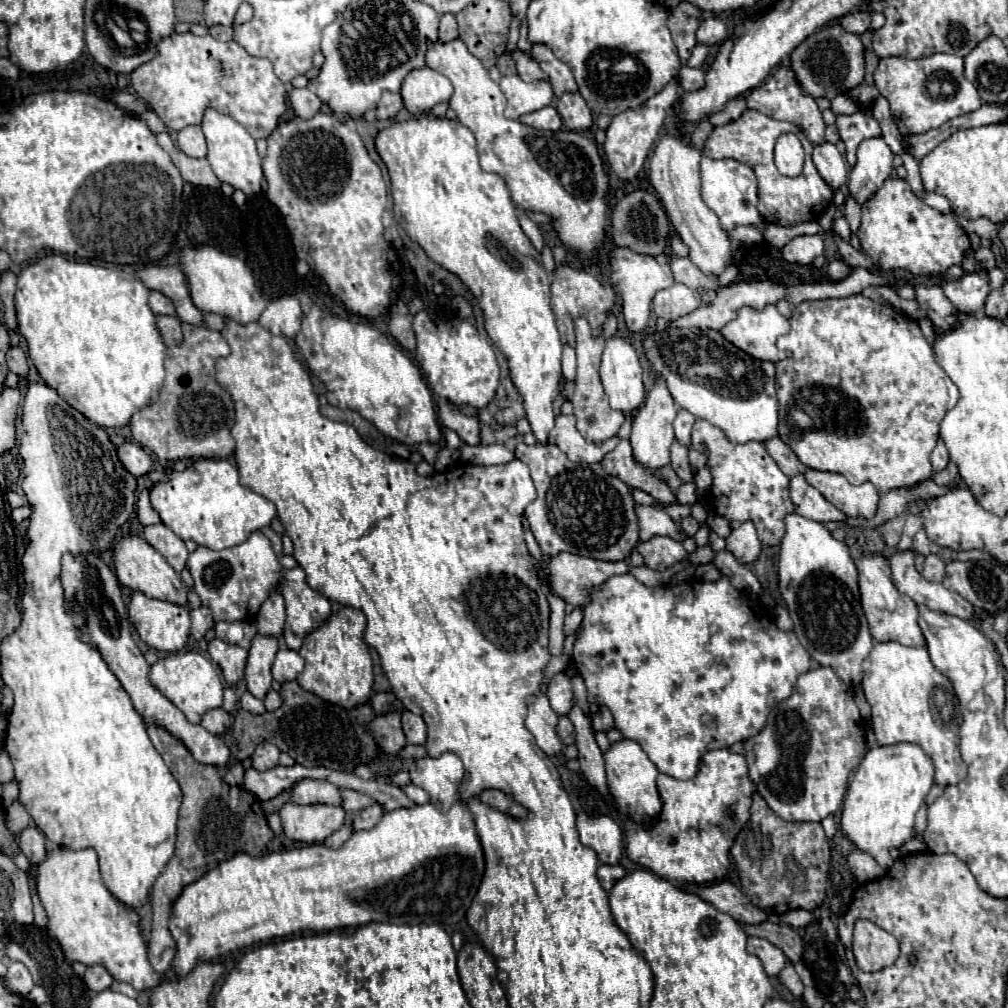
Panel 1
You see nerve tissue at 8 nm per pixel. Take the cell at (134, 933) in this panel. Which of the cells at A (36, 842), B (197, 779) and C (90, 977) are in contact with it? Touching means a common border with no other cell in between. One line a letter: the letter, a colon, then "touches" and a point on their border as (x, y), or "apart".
A: touches (44, 859)
B: touches (151, 963)
C: touches (104, 968)

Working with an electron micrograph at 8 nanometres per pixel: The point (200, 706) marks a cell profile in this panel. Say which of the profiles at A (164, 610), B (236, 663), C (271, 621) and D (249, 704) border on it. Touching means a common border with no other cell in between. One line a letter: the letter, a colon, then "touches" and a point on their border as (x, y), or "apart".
A: touches (177, 651)
B: touches (216, 668)
C: apart
D: apart

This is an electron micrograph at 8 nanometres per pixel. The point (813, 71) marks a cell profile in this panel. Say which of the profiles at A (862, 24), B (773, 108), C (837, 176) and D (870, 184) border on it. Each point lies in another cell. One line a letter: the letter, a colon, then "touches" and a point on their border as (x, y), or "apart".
A: touches (847, 30)
B: touches (798, 83)
C: apart
D: apart

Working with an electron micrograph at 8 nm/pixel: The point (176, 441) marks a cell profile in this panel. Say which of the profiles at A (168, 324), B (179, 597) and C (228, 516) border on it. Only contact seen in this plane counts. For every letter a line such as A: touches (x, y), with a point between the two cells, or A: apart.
A: touches (183, 338)
B: apart
C: touches (209, 458)

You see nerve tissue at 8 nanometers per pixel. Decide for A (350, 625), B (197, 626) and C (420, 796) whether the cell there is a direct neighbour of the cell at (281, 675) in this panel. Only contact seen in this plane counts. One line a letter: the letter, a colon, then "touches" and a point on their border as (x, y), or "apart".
A: touches (304, 664)
B: apart
C: apart

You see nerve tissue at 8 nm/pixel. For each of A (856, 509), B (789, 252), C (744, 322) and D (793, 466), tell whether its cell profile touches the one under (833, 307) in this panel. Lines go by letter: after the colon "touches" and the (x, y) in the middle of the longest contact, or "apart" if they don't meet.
A: touches (846, 478)
B: apart
C: touches (786, 357)
D: touches (792, 451)

